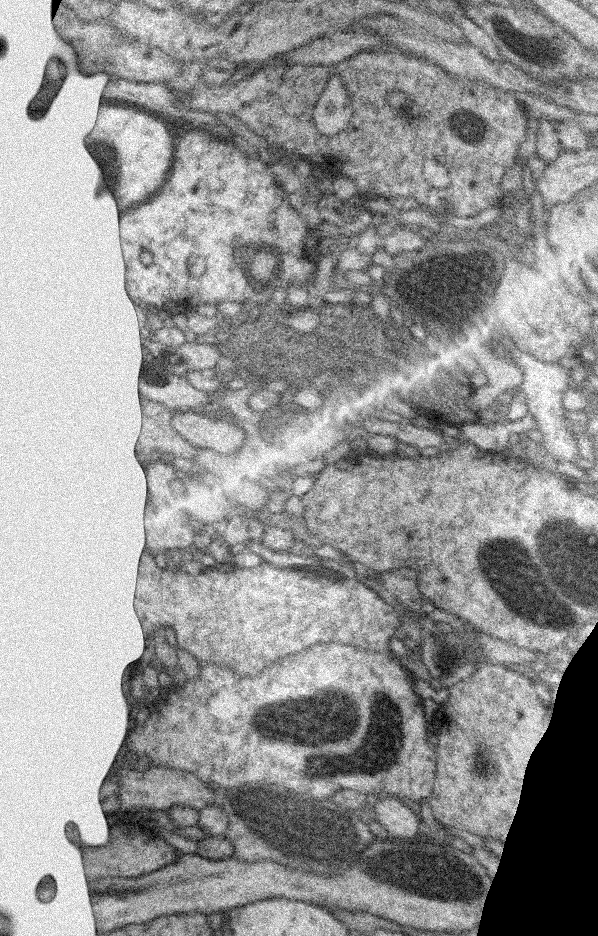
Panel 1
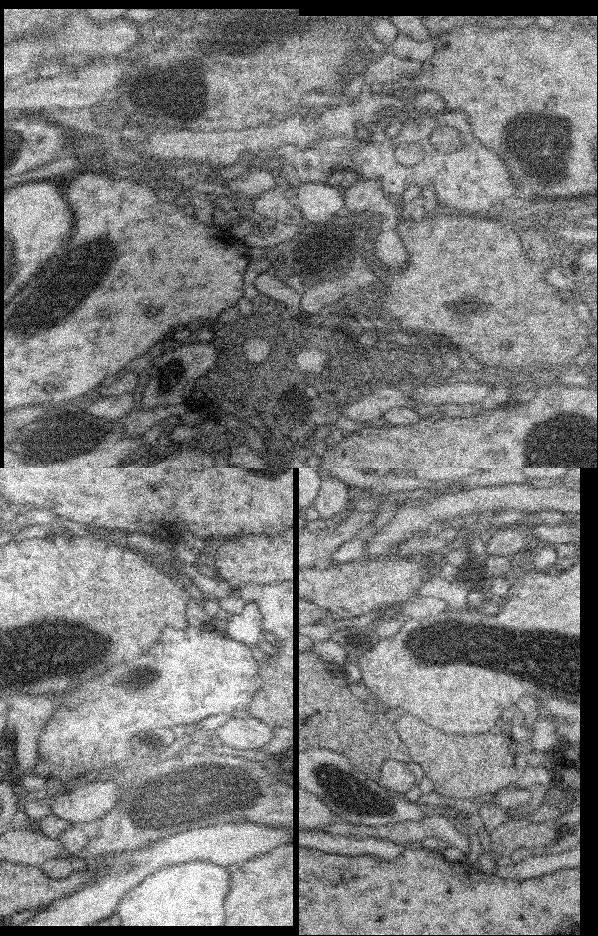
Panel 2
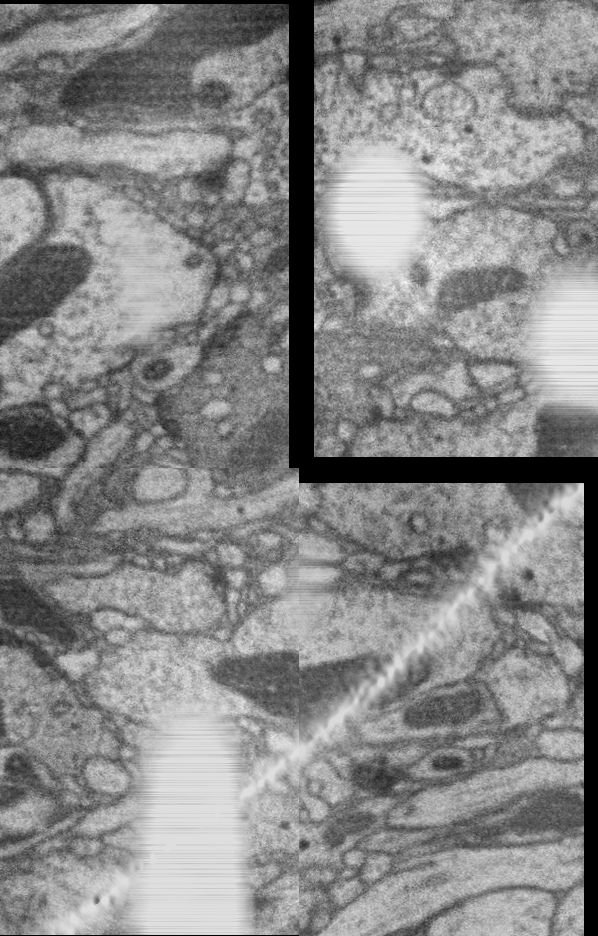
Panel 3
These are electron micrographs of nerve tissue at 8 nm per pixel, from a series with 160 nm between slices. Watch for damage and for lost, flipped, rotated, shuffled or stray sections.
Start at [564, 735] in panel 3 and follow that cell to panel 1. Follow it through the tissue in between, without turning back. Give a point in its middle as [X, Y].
[398, 820]

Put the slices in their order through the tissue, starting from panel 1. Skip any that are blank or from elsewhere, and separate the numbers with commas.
1, 2, 3

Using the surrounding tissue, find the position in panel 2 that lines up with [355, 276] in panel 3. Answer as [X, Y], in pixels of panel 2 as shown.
[346, 297]

